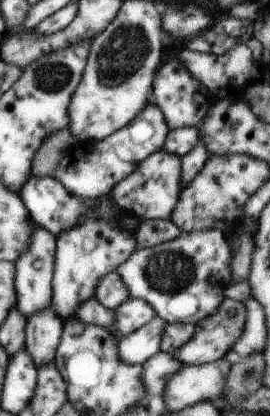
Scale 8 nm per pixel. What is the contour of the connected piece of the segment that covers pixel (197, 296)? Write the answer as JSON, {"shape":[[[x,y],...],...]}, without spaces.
{"shape":[[[216,228],[199,232],[182,232],[180,237],[172,241],[151,248],[134,250],[118,267],[117,272],[122,277],[130,297],[146,300],[154,308],[156,316],[167,321],[168,324],[196,325],[216,313],[222,300],[226,299],[225,289],[233,283],[231,249],[225,240],[226,236],[224,231]]]}

